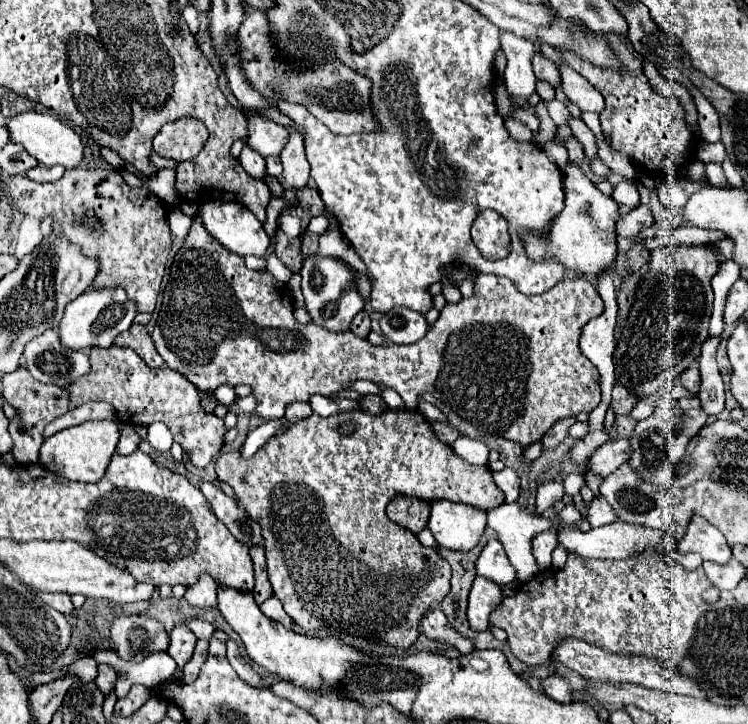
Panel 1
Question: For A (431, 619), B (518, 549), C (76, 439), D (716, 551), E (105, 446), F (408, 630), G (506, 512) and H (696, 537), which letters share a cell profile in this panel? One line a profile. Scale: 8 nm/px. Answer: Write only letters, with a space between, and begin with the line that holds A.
A
B G
C E
D H
F

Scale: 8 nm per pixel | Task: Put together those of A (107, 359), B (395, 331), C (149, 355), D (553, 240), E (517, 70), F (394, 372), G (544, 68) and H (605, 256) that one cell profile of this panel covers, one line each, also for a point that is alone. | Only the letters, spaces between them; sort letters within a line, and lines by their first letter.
A
B
C
D H
E
F
G

